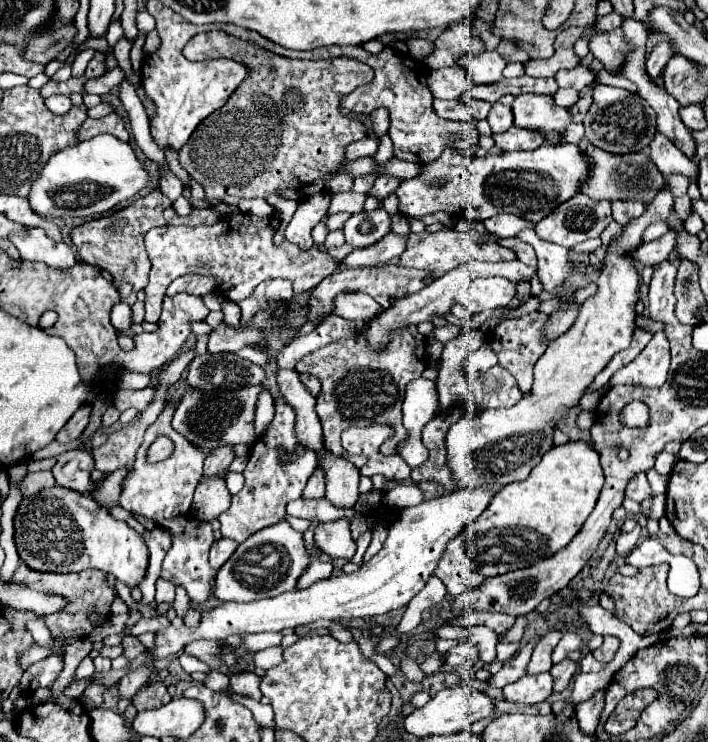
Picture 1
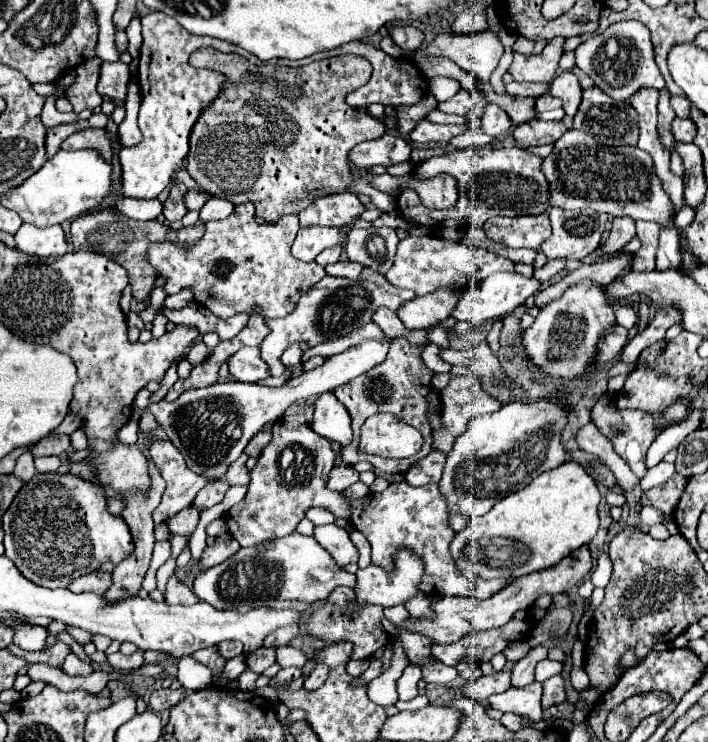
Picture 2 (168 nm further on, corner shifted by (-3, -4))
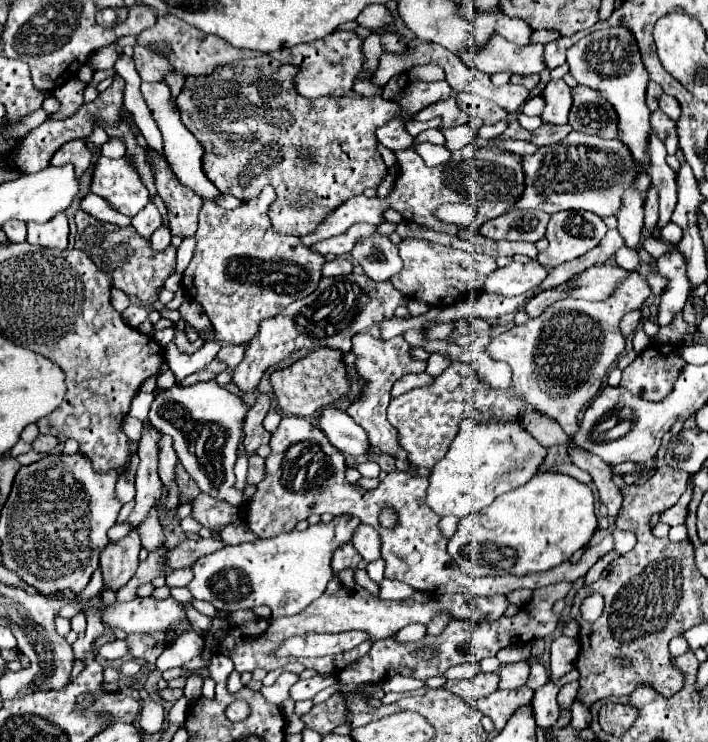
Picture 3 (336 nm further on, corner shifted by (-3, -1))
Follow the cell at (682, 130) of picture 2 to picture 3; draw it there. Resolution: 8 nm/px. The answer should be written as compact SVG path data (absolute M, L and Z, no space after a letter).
M660 110L660 112L654 112L654 114L650 116L650 126L652 126L652 130L662 138L662 142L666 144L668 154L674 154L674 152L678 150L676 122Z

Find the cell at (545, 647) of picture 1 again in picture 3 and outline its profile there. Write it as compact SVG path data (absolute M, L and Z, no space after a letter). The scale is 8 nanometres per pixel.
M512 662L512 664L504 664L498 674L500 674L500 688L514 690L526 684L530 676L530 666L528 662Z

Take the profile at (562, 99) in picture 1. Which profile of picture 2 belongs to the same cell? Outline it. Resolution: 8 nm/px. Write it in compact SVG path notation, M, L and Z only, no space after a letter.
M544 93L544 95L540 95L540 97L536 99L536 109L538 109L538 111L558 109L560 105L562 105L562 101L560 101L560 99L556 99L556 97L552 97L550 93Z

